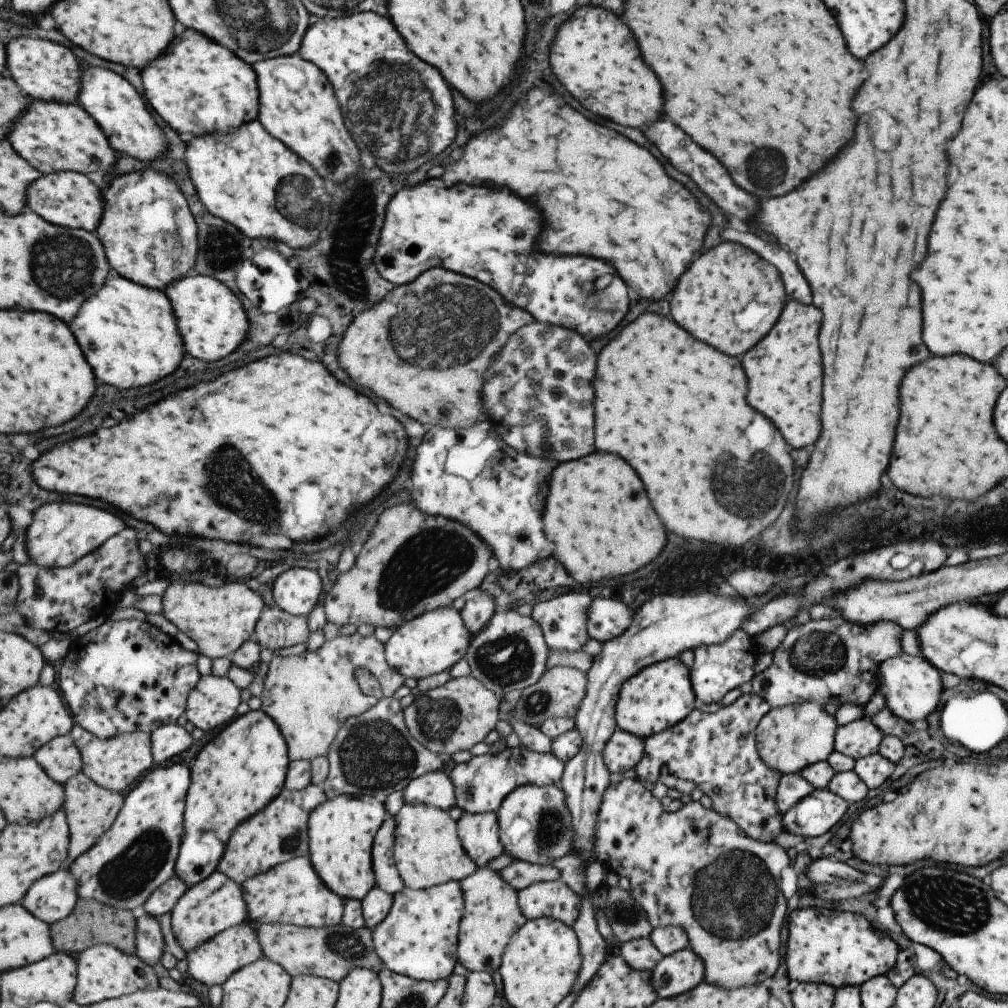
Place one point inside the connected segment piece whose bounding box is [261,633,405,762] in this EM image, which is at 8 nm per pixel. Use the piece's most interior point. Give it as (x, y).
(311, 696)

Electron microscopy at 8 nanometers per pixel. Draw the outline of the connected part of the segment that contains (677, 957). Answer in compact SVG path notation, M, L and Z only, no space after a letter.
M685 947L662 957L652 968L652 987L659 999L671 999L695 988L703 975L703 961Z

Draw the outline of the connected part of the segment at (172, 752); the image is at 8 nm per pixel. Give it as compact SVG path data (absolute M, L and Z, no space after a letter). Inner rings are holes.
M176 723L163 725L152 732L152 751L157 764L169 762L193 746L193 736Z

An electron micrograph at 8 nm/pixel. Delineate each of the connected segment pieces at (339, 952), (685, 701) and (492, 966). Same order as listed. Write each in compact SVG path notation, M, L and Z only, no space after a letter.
M287 923L255 925L264 953L268 959L281 963L294 977L311 975L340 982L353 969L371 969L379 974L385 970L384 962L376 951L373 931L369 927L352 929L345 925L336 927L300 927Z
M677 657L669 658L642 668L620 686L614 706L616 728L644 739L681 722L696 705L688 668Z
M479 867L475 874L460 883L464 888L466 907L460 928L459 962L469 973L486 972L491 975L500 968L500 958L509 937L525 924L527 918L520 911L517 891L499 872Z

